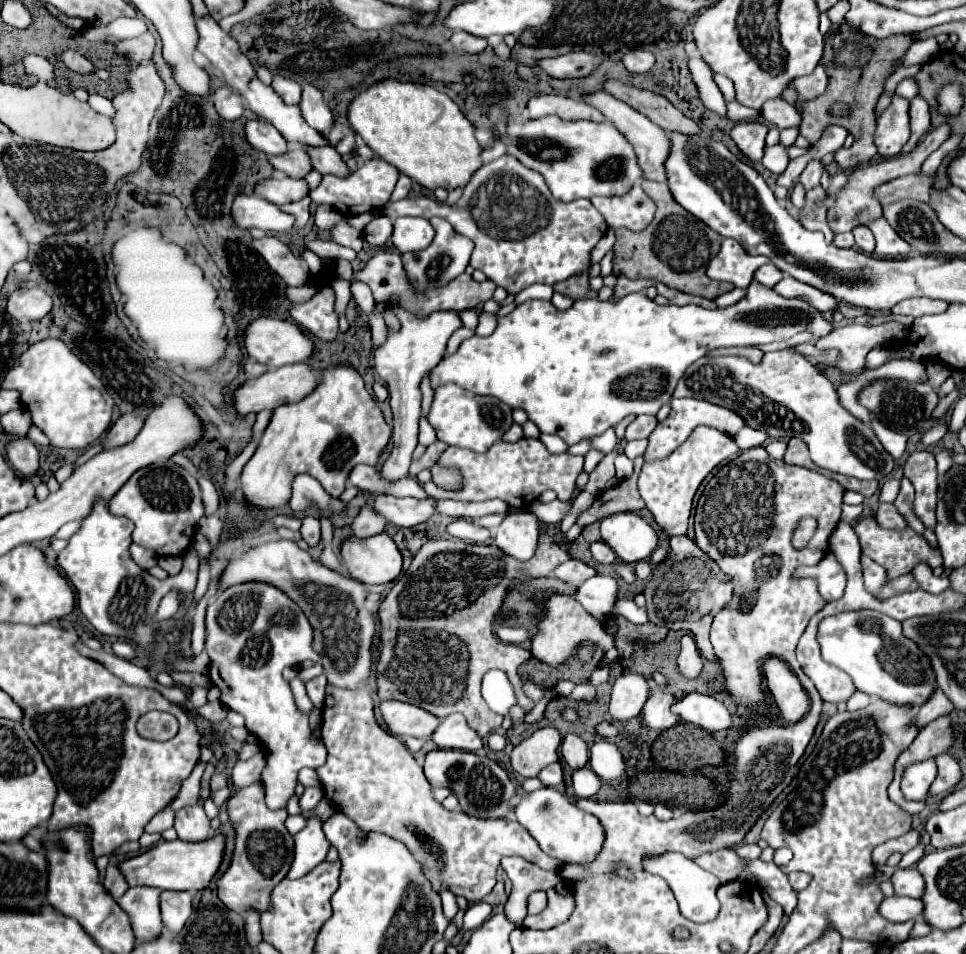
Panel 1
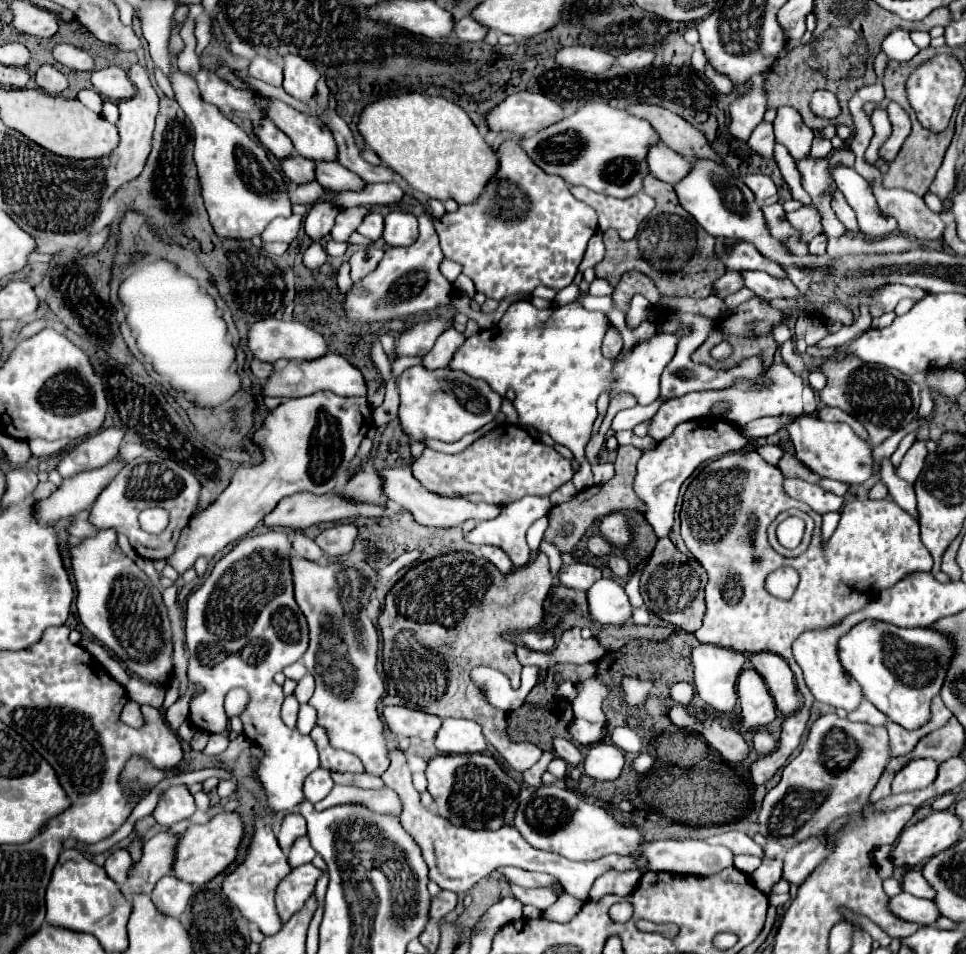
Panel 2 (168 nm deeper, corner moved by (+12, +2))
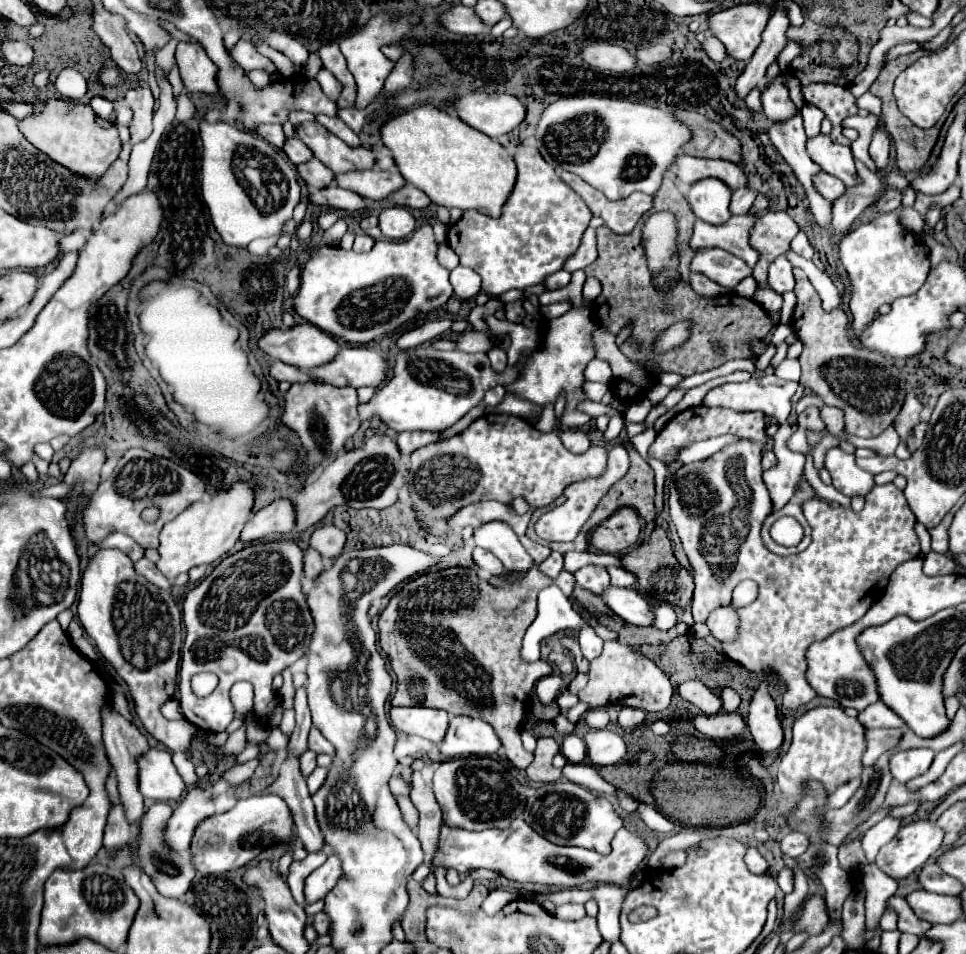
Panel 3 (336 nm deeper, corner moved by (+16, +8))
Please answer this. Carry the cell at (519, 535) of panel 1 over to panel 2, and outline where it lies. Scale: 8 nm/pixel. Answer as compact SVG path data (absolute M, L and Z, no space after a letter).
M482 545L480 547L480 555L484 557L484 559L488 559L490 563L494 563L502 573L510 573L512 571L512 561L510 561L510 557L500 549L500 547L494 547L494 545Z

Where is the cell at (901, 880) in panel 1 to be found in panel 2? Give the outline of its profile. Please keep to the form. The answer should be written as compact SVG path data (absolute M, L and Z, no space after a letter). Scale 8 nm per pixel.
M910 869L910 871L904 873L902 891L910 893L910 895L916 895L916 897L924 897L924 899L934 897L934 889L930 889L930 885L926 883L926 879L922 877L922 873L918 869Z

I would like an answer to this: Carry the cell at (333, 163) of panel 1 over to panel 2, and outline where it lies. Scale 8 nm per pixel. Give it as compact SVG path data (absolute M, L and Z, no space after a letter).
M322 161L316 163L316 181L330 189L330 191L344 191L344 189L362 189L364 181L342 167L338 161Z

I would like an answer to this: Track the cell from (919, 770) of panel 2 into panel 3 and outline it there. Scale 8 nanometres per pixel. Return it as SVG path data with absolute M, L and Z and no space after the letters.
M908 749L890 755L890 771L896 781L906 783L928 771L932 765L934 751L932 749Z

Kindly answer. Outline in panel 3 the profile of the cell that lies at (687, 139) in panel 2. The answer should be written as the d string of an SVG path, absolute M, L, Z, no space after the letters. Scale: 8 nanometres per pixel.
M676 111L676 117L692 129L692 141L684 145L686 155L740 163L740 141L726 129L722 129L718 123L706 119L700 113L690 111Z

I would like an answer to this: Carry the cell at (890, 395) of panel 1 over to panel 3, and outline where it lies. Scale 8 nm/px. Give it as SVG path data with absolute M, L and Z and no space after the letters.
M794 267L796 277L796 307L792 315L794 335L802 341L804 349L798 357L802 365L800 385L820 395L826 405L838 407L846 415L846 431L858 437L878 437L886 431L902 409L906 397L906 381L892 361L884 361L884 355L868 351L850 343L848 317L842 309L826 313L820 305L820 295L812 287L806 273Z

